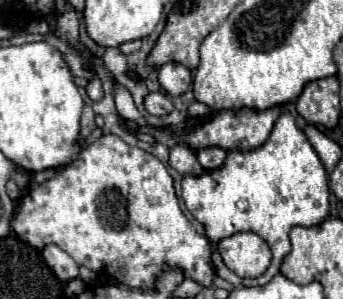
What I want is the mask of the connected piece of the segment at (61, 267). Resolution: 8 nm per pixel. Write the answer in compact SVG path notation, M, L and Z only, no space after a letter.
M46 245L44 251L42 251L42 257L60 281L72 281L72 279L78 277L78 265L58 245Z

